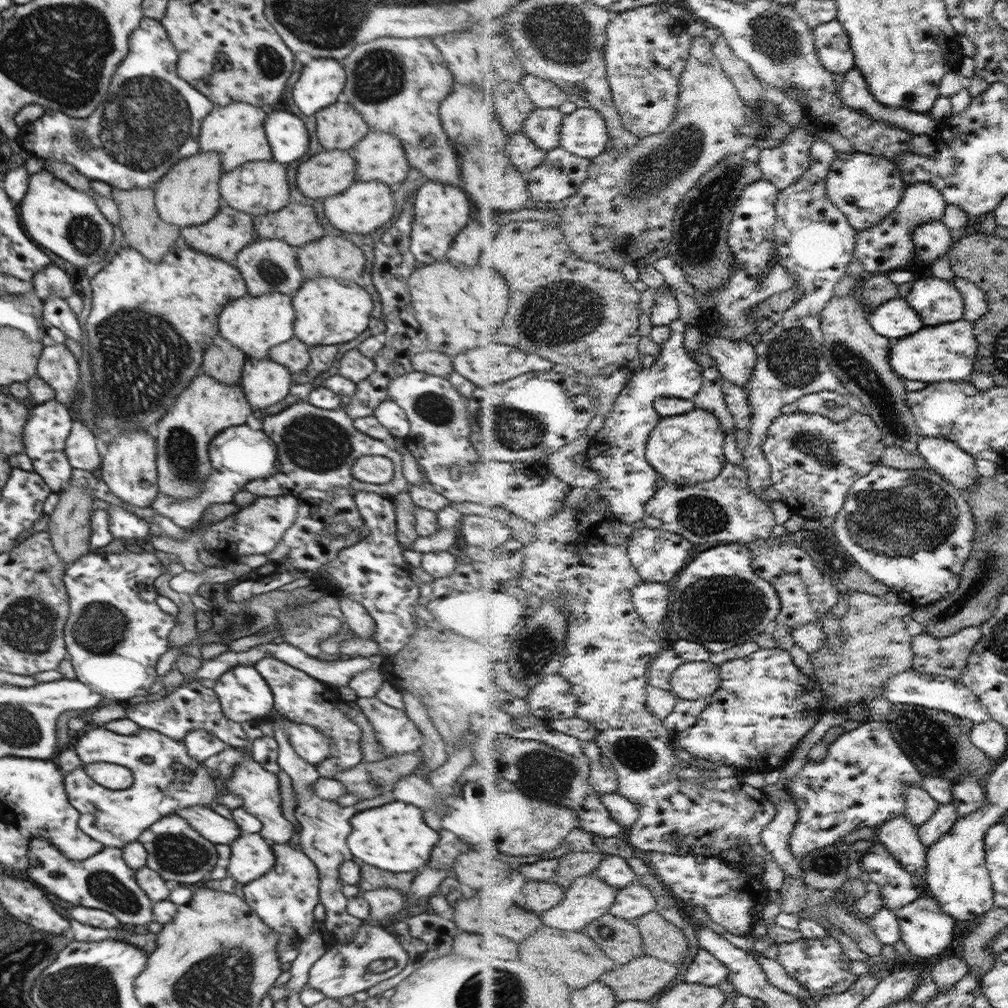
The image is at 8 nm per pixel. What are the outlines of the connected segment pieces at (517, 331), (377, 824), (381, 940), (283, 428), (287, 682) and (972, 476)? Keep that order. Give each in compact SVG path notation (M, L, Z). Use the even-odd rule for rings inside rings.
M540 220L519 222L502 226L494 246L494 266L510 278L514 286L514 302L506 324L501 329L500 343L530 352L538 352L558 365L569 365L588 376L600 396L599 413L590 424L587 437L596 439L606 427L610 413L628 382L644 370L644 354L640 352L642 340L640 302L642 294L628 281L621 270L582 258L570 245L569 238L560 225Z
M398 800L378 808L357 811L350 822L352 834L348 835L347 845L353 858L360 858L366 864L391 873L416 871L416 868L424 866L440 838L436 830L424 824L420 808Z
M365 923L360 926L353 944L350 946L335 946L312 965L308 975L307 985L313 989L321 991L326 997L339 999L345 996L352 996L356 992L367 990L370 986L378 984L394 974L398 974L402 968L406 967L408 954L404 948L396 941L390 933L389 926L377 923ZM392 958L396 961L396 966L386 972L372 973L367 970L368 965L376 960L386 960Z
M300 401L284 408L282 412L262 419L262 432L266 434L277 447L279 472L266 480L254 480L245 487L246 492L256 493L262 497L278 497L285 493L298 494L302 490L315 489L326 493L338 487L350 488L352 493L372 492L375 495L397 496L406 493L410 485L402 473L402 456L390 449L385 441L378 441L353 426L350 415L344 411L344 406L336 410L324 410ZM380 456L388 458L395 470L389 484L361 484L352 474L352 466L358 458Z
M262 658L253 665L272 689L274 711L290 721L318 728L332 742L330 755L328 758L318 761L313 771L318 772L321 777L332 778L332 775L338 771L350 769L350 767L355 767L362 762L362 747L360 747L362 729L341 708L345 701L342 695L338 693L337 688L312 678L306 672L302 672L302 670L298 670L286 662L280 662L276 658Z
M924 435L919 443L919 454L926 458L930 470L940 473L962 494L979 480L976 459L953 440Z

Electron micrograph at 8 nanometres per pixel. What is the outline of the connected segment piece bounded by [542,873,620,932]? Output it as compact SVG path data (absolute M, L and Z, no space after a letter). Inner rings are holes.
M598 873L577 878L574 884L567 890L565 901L553 910L546 912L542 918L545 925L552 928L584 932L592 922L596 922L606 914L611 913L611 910L617 904L619 891L618 888L604 881Z

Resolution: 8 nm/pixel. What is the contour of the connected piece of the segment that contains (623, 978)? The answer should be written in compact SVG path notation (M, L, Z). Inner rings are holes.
M650 954L639 956L626 965L618 965L615 970L600 978L616 991L619 1002L634 999L652 1000L656 994L674 982L680 975L680 968Z

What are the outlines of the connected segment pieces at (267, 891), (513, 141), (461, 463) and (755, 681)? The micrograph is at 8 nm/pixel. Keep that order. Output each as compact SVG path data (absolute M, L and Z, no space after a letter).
M271 843L276 862L272 869L264 876L255 881L245 884L242 888L244 892L244 899L250 909L276 934L286 934L287 936L296 937L298 934L310 935L315 924L314 910L319 900L319 872L316 865L306 854L298 851L290 845L284 843Z
M526 132L510 135L507 151L518 169L526 176L542 165L549 155L548 150L540 147Z
M416 371L403 374L393 378L388 384L388 399L407 414L410 433L405 438L405 448L412 453L422 475L434 491L442 494L451 504L466 508L471 504L488 508L506 507L534 524L552 519L562 511L568 493L573 488L568 482L549 472L542 463L512 464L498 462L494 458L486 460L476 454L476 450L468 442L470 426L466 398L460 396L444 377Z
M777 646L760 649L746 658L731 660L722 665L722 688L714 694L712 704L699 717L698 724L678 734L679 740L694 756L765 775L786 767L795 748L825 716L826 710L822 703L824 696L822 685L815 683L794 664L790 650Z

